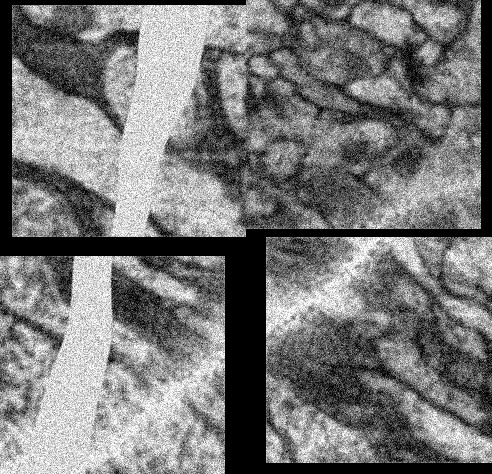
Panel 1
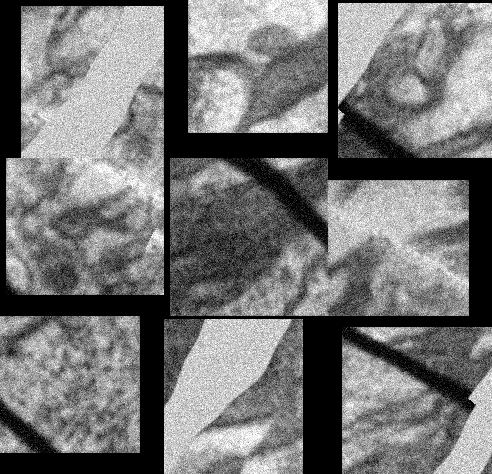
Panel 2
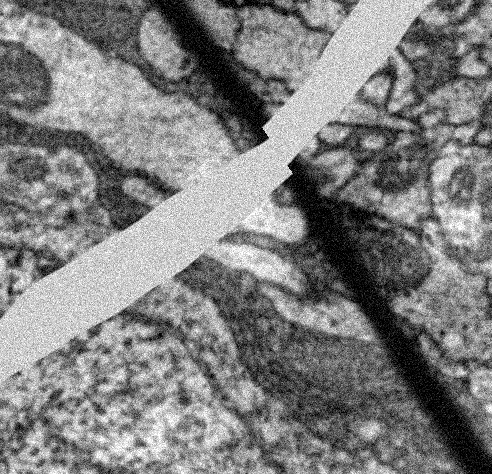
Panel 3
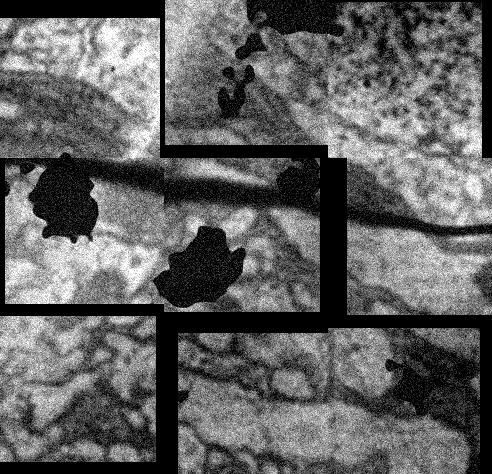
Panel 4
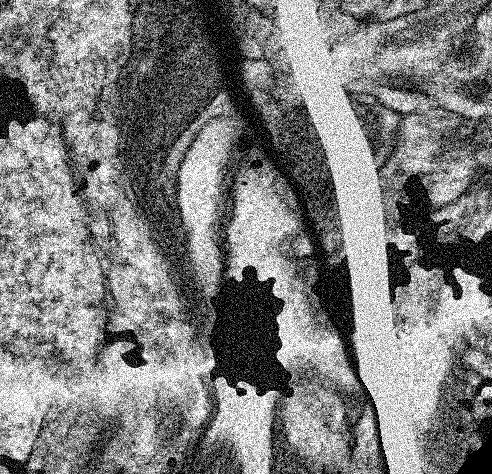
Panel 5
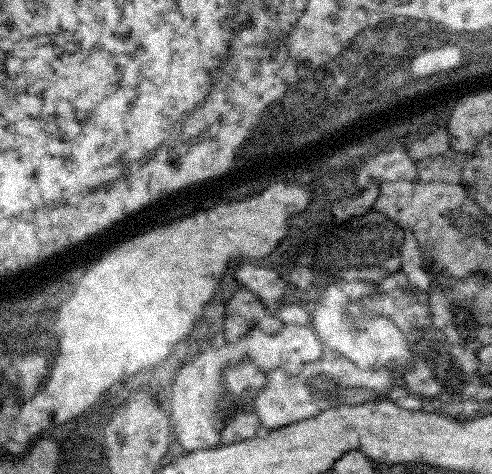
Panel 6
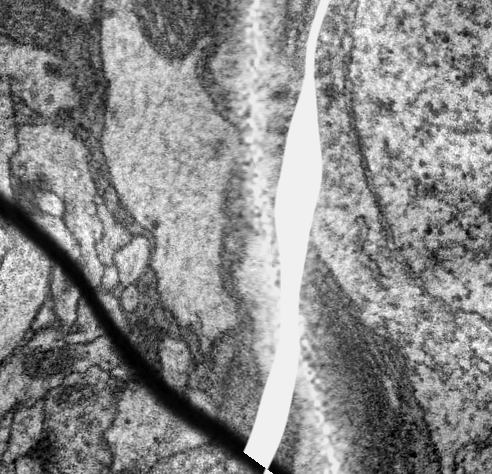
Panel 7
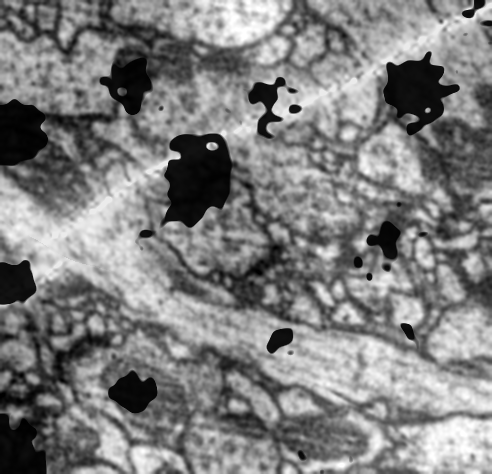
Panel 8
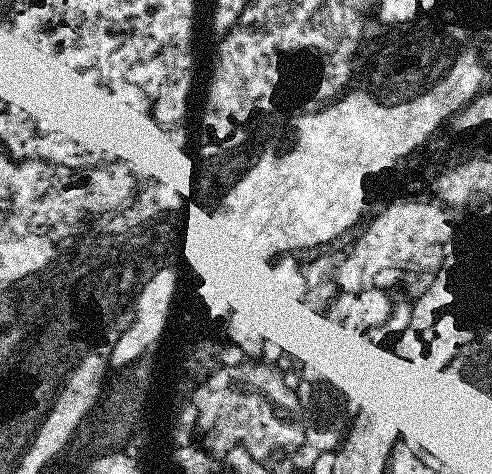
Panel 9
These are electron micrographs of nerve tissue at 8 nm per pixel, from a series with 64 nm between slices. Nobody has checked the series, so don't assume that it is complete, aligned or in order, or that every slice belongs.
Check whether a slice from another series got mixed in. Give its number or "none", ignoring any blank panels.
8

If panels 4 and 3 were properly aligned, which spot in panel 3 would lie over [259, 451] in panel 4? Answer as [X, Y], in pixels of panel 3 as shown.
[244, 2]

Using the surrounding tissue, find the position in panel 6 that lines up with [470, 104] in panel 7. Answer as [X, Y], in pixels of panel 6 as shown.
[40, 83]

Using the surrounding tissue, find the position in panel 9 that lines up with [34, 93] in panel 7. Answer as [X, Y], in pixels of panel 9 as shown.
[461, 194]

